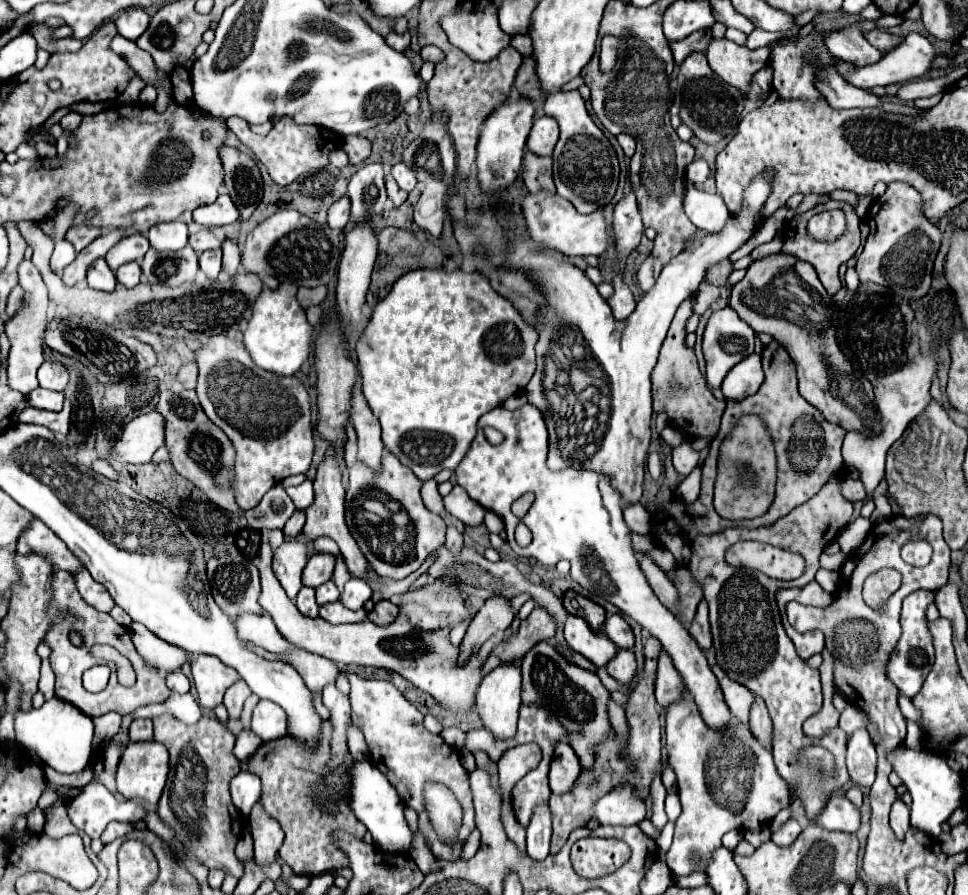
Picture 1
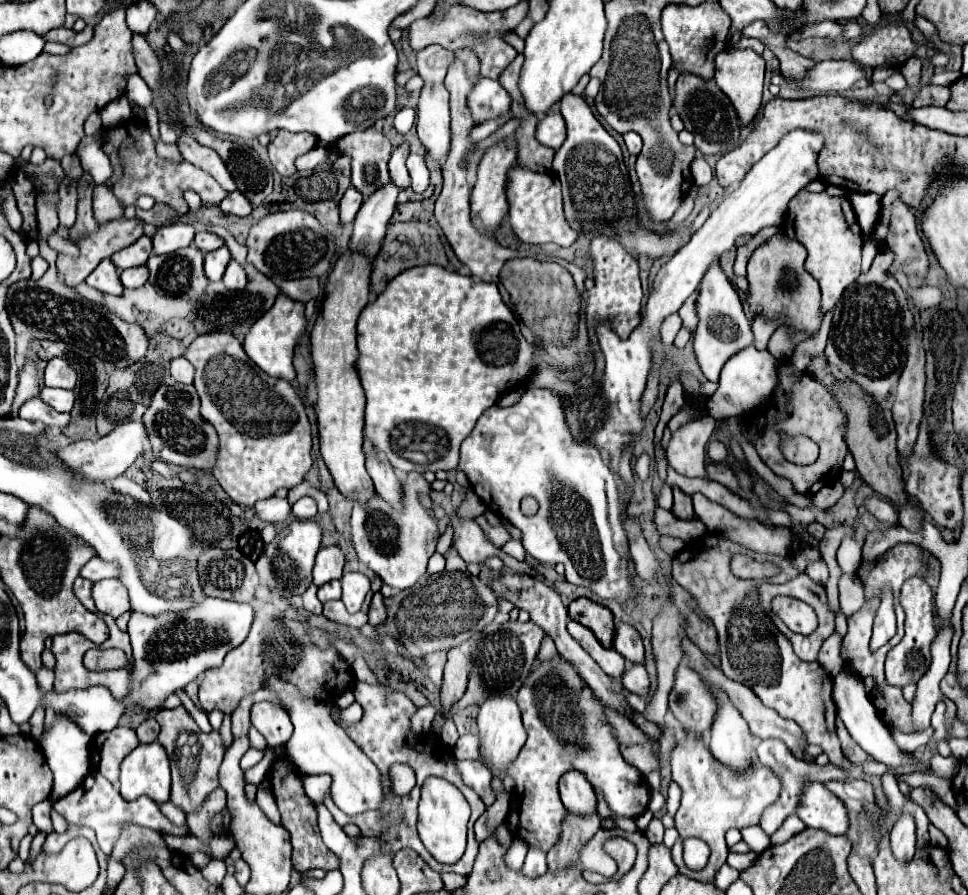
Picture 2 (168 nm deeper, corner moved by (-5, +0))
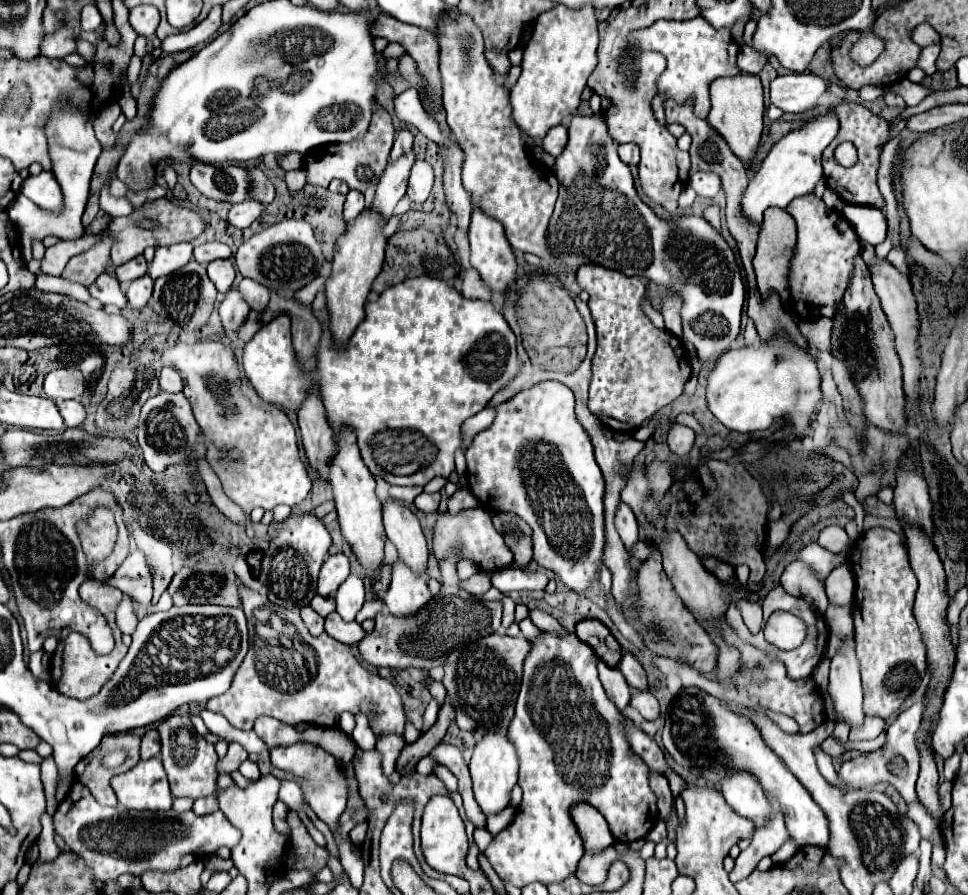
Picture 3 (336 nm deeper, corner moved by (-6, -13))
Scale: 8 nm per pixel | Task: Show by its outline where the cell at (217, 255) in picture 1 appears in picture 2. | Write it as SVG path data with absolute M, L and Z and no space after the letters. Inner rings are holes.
M221 246L219 250L205 254L205 274L209 280L221 280L227 264L229 264L229 250L227 246Z

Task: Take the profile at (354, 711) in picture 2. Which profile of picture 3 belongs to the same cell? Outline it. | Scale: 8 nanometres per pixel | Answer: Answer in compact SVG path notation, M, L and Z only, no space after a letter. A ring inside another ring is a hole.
M356 715L356 727L354 727L354 733L350 737L356 743L356 747L360 747L364 751L368 751L376 745L376 737L368 725L366 715Z

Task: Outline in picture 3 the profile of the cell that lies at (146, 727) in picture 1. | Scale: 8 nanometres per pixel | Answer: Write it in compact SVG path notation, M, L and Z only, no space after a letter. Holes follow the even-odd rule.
M150 729L144 733L142 737L142 747L140 747L140 759L152 759L160 755L160 735L156 729Z

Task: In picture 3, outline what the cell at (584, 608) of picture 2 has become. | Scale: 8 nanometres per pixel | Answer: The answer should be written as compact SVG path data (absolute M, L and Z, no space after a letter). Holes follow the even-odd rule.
M596 619L580 621L576 625L576 635L584 643L588 643L608 667L618 665L618 661L622 657L622 649L618 645L618 641L612 637L612 633L608 631L608 627L604 627L600 621L596 621Z

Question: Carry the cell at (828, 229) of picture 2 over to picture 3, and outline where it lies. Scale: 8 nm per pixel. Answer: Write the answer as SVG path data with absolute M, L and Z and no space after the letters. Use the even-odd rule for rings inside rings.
M814 193L796 197L796 201L790 201L786 211L794 217L798 227L798 241L788 273L790 295L794 301L800 299L804 303L812 303L820 315L832 317L836 311L836 303L842 299L848 287L854 257L860 253L858 235L844 219L844 215L828 209L824 201Z

